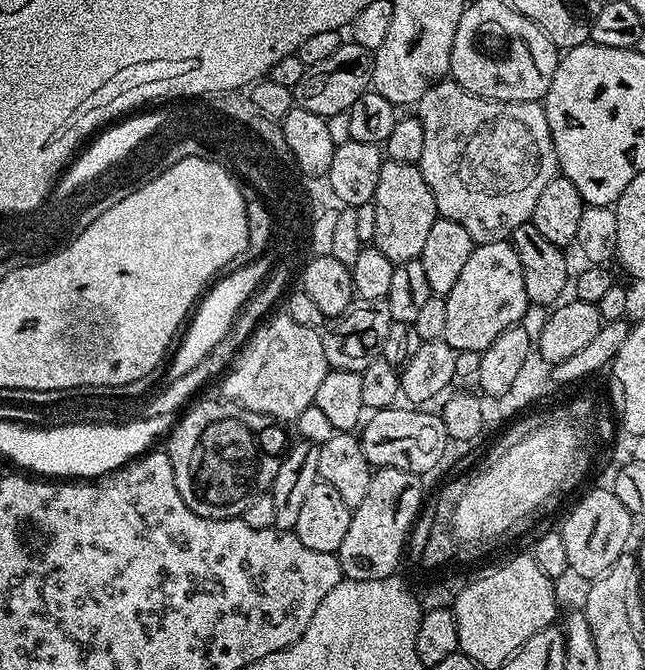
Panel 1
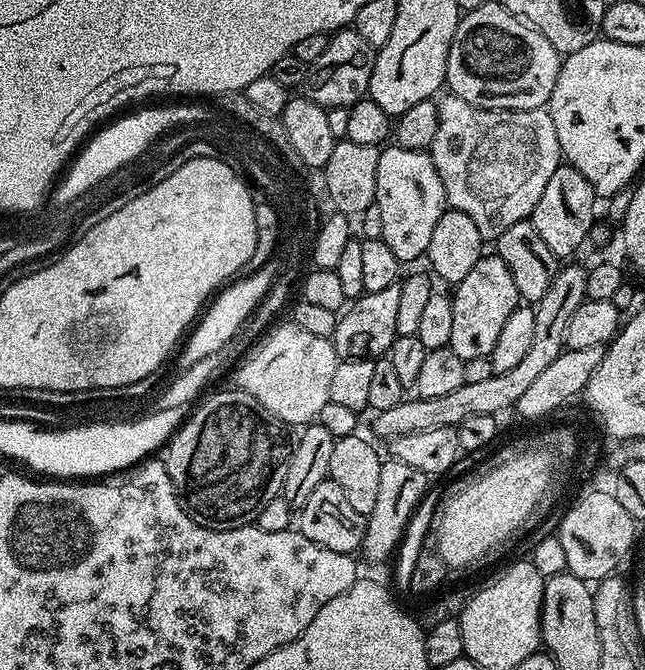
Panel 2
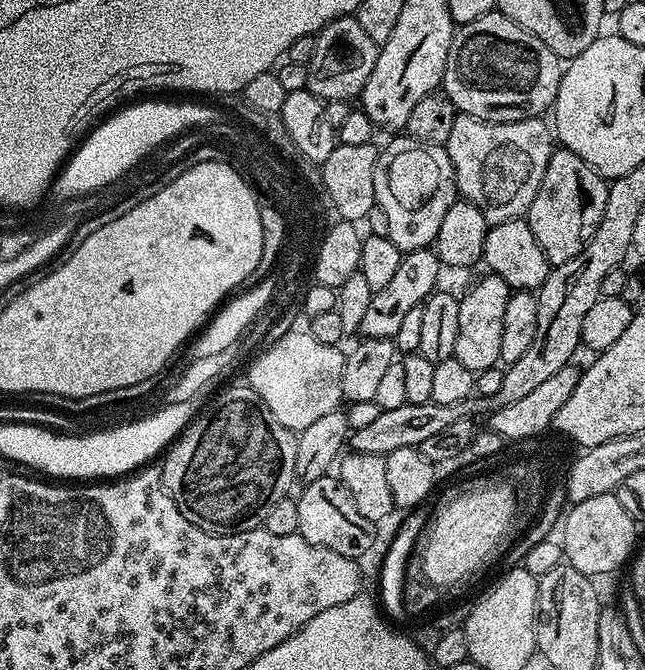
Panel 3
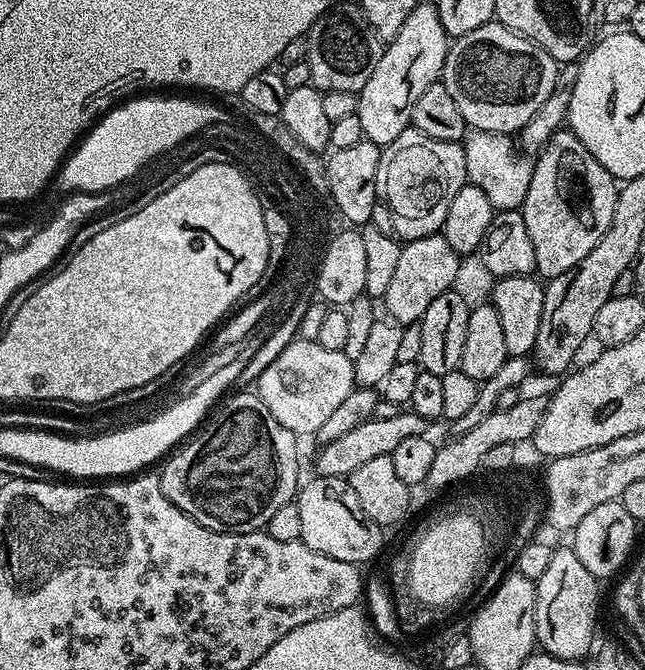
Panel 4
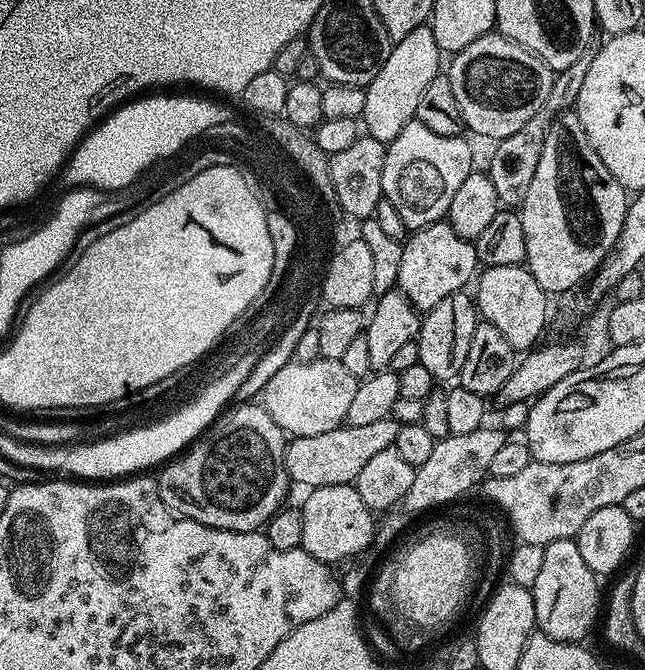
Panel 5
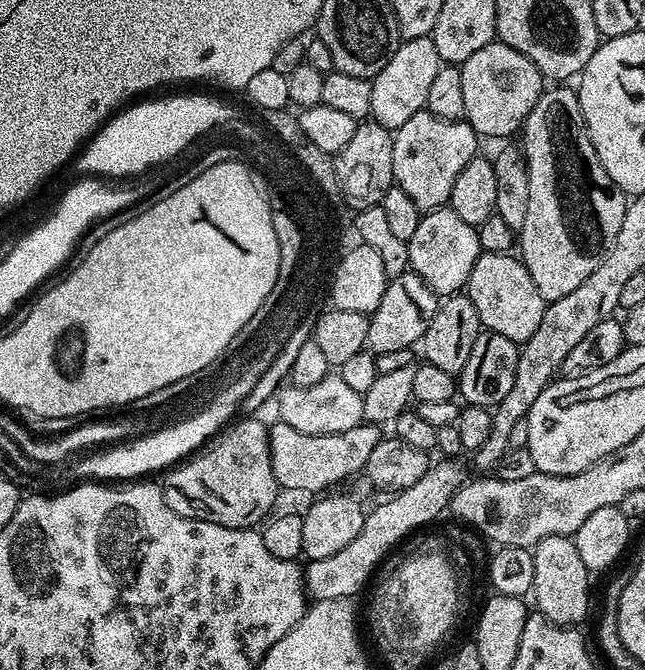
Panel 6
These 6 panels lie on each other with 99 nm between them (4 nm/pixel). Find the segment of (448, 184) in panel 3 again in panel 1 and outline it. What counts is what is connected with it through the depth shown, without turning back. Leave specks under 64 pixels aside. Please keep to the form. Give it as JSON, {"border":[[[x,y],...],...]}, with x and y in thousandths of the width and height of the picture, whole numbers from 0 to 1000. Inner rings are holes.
{"border":[[[597,237],[575,304],[581,321],[581,370],[592,373],[611,396],[650,388],[654,367],[667,351],[667,337],[679,327],[673,290],[667,290],[650,249]]]}

